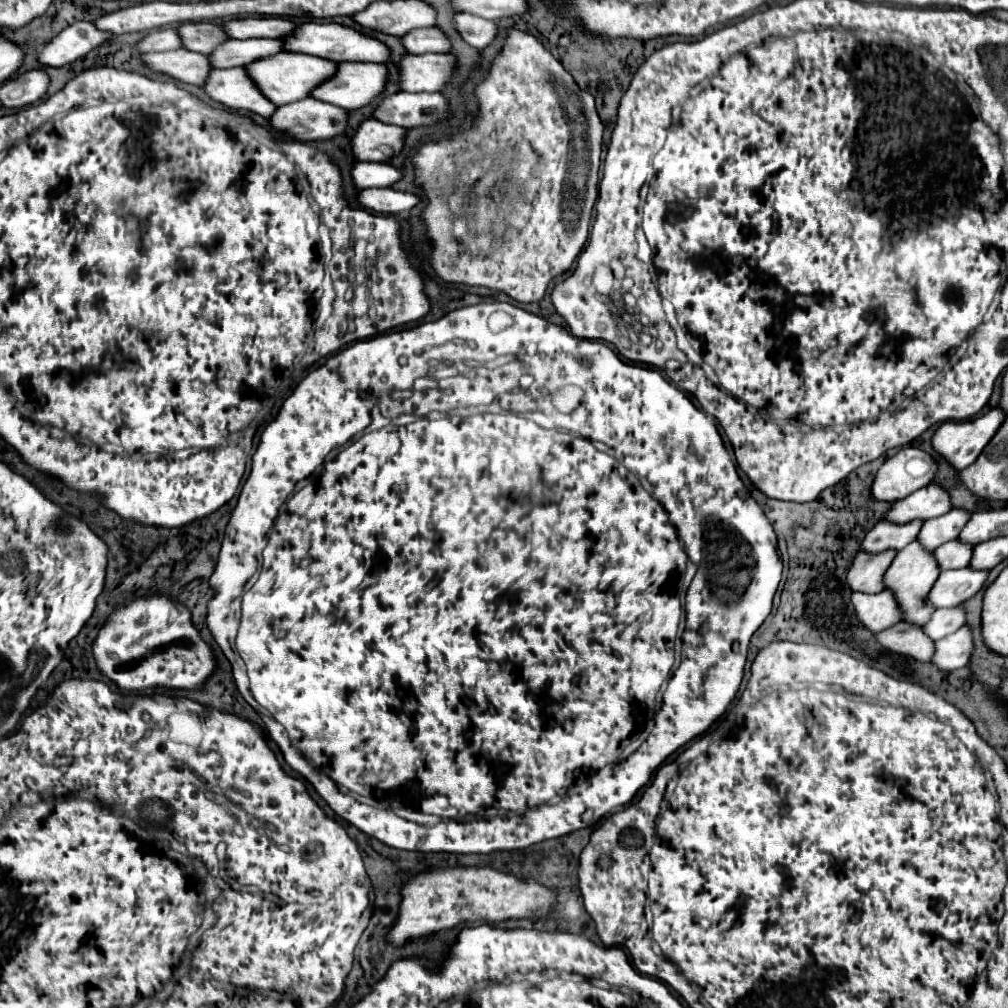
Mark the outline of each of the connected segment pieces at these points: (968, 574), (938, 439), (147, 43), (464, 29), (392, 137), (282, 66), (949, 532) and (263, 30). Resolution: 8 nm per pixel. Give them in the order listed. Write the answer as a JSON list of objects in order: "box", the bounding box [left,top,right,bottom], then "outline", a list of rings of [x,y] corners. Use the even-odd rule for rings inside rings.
[{"box":[929,567,987,609],"outline":[[[969,567],[943,571],[937,577],[933,589],[929,591],[929,603],[935,609],[955,607],[955,605],[971,599],[981,589],[985,579],[987,579],[985,571],[973,571]]]},{"box":[931,409,1005,471],"outline":[[[991,409],[983,417],[971,421],[951,421],[943,423],[931,437],[931,447],[957,471],[969,467],[983,447],[997,433],[1003,423],[1005,413],[1001,409]]]},{"box":[137,27,181,53],"outline":[[[173,27],[167,29],[157,29],[145,35],[137,43],[139,53],[149,53],[149,51],[171,51],[171,49],[181,49],[181,39]]]},{"box":[453,13,497,49],"outline":[[[459,13],[453,17],[455,31],[463,37],[463,41],[471,47],[483,49],[497,37],[497,25],[495,21],[481,19],[469,13]]]},{"box":[351,119,405,161],"outline":[[[367,119],[351,137],[353,157],[357,161],[387,161],[401,151],[403,137],[405,129]]]},{"box":[245,53,337,105],"outline":[[[275,53],[273,57],[265,57],[265,61],[251,61],[245,71],[247,75],[255,81],[257,89],[273,101],[273,105],[285,105],[293,101],[301,101],[309,97],[309,93],[325,79],[329,79],[335,73],[337,65],[333,61],[313,57],[313,55],[303,55],[303,53]]]},{"box":[917,509,971,553],"outline":[[[953,509],[937,519],[927,519],[927,521],[923,521],[917,541],[921,543],[921,547],[925,547],[931,553],[939,545],[957,539],[957,533],[963,529],[963,525],[969,521],[969,517],[971,517],[969,511]]]},{"box":[221,17,295,39],"outline":[[[247,17],[231,19],[221,23],[229,39],[251,39],[251,37],[283,37],[295,29],[295,23],[281,17]]]}]

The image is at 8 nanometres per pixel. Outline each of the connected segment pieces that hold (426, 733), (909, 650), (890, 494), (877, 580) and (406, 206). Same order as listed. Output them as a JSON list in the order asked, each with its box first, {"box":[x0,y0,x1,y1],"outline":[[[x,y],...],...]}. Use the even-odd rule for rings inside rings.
[{"box":[207,301,781,853],"outline":[[[495,301],[495,303],[479,303],[479,305],[471,305],[471,307],[463,307],[463,309],[451,311],[451,313],[443,315],[443,317],[437,319],[437,321],[421,323],[419,327],[413,327],[413,329],[393,331],[393,333],[385,333],[385,335],[379,335],[379,337],[373,337],[373,339],[367,339],[367,341],[359,341],[359,343],[355,343],[355,345],[343,349],[341,353],[329,357],[321,367],[313,369],[313,371],[311,371],[311,373],[309,373],[309,375],[307,375],[307,377],[305,377],[305,379],[295,387],[295,391],[285,399],[283,407],[281,407],[279,413],[277,413],[277,419],[273,419],[273,421],[265,427],[265,431],[263,431],[263,441],[259,443],[259,447],[257,447],[257,451],[255,451],[255,455],[253,455],[251,473],[249,473],[249,477],[247,477],[247,481],[245,481],[245,485],[243,485],[243,489],[241,489],[241,495],[239,495],[237,507],[235,507],[235,511],[233,511],[233,515],[231,515],[231,521],[229,521],[229,525],[227,525],[227,529],[225,529],[223,547],[221,547],[219,559],[217,559],[217,567],[215,567],[215,571],[213,571],[211,579],[209,579],[209,585],[211,585],[211,589],[213,589],[213,599],[207,603],[207,627],[209,627],[211,635],[213,635],[213,641],[217,643],[217,647],[223,651],[223,655],[225,655],[227,661],[231,663],[233,679],[239,693],[241,693],[243,699],[245,699],[245,701],[247,701],[247,703],[249,703],[249,705],[259,713],[265,724],[269,738],[277,743],[277,747],[281,749],[281,753],[283,753],[287,765],[289,765],[293,771],[297,771],[299,775],[303,775],[303,777],[305,777],[305,779],[315,787],[315,791],[317,791],[317,793],[327,801],[327,805],[329,805],[329,807],[331,807],[339,817],[343,817],[345,821],[349,821],[349,823],[355,825],[359,831],[367,833],[369,837],[375,837],[375,839],[379,839],[381,843],[385,843],[385,845],[389,845],[389,847],[405,849],[405,851],[423,851],[423,853],[491,853],[491,851],[513,851],[513,849],[525,849],[525,847],[529,847],[529,845],[535,845],[535,843],[541,843],[541,841],[547,841],[547,839],[555,839],[555,837],[569,835],[569,833],[579,831],[579,829],[583,829],[583,827],[591,827],[591,825],[595,825],[599,819],[603,819],[605,815],[611,815],[611,813],[619,811],[621,807],[625,807],[625,805],[627,805],[627,803],[637,795],[637,791],[639,791],[643,785],[649,783],[653,771],[655,771],[655,769],[657,769],[657,767],[659,767],[659,765],[661,765],[661,763],[663,763],[671,753],[675,753],[679,747],[687,745],[691,739],[703,735],[703,733],[705,733],[705,731],[707,731],[707,729],[709,729],[709,727],[711,727],[711,725],[713,725],[713,723],[715,723],[715,721],[717,721],[717,719],[727,711],[727,707],[729,707],[731,701],[735,699],[735,695],[737,695],[737,691],[739,691],[739,685],[741,685],[741,679],[743,679],[743,667],[745,667],[745,661],[747,661],[747,645],[749,645],[749,639],[751,639],[751,635],[761,627],[761,623],[767,619],[767,615],[771,613],[773,595],[775,595],[777,585],[779,585],[779,579],[781,579],[781,557],[779,557],[779,549],[777,549],[777,537],[775,537],[775,531],[773,531],[769,519],[765,517],[763,509],[755,503],[755,499],[751,497],[751,493],[747,491],[747,487],[743,485],[743,481],[739,479],[737,469],[735,469],[734,456],[729,453],[727,448],[728,447],[725,445],[723,439],[721,439],[721,435],[719,435],[719,429],[715,419],[713,419],[711,415],[707,415],[705,411],[701,411],[699,407],[695,407],[695,403],[691,401],[691,397],[685,395],[685,391],[679,389],[677,385],[671,385],[659,369],[651,369],[651,367],[641,367],[641,365],[625,363],[625,361],[621,361],[621,357],[619,357],[619,355],[617,355],[609,345],[605,345],[605,343],[601,343],[601,341],[577,339],[575,335],[571,335],[571,333],[565,331],[563,327],[557,327],[557,325],[553,325],[553,323],[549,323],[549,321],[545,321],[545,319],[541,319],[541,317],[529,313],[529,311],[523,311],[523,309],[519,309],[519,307],[513,307],[511,303],[497,303],[497,301]],[[491,359],[501,359],[503,363],[507,361],[507,365],[509,365],[509,369],[511,369],[511,371],[509,371],[509,377],[513,377],[513,373],[517,373],[517,371],[519,371],[519,373],[523,371],[523,375],[519,377],[519,387],[515,387],[515,383],[513,383],[513,387],[505,387],[505,383],[503,383],[503,387],[501,387],[501,385],[495,387],[495,389],[497,389],[495,393],[471,393],[471,379],[465,379],[465,377],[463,377],[463,375],[471,369],[471,361],[487,363],[487,361],[491,361]],[[433,361],[443,361],[443,363],[451,363],[451,365],[455,365],[457,371],[461,373],[461,379],[463,379],[461,383],[463,383],[463,385],[459,385],[459,387],[451,387],[451,391],[439,391],[439,389],[431,389],[431,391],[415,391],[415,387],[413,387],[413,377],[421,377],[421,373],[429,373]],[[567,383],[575,383],[575,385],[579,385],[579,387],[585,389],[585,397],[583,397],[581,405],[579,405],[571,415],[563,415],[561,411],[557,411],[557,407],[555,407],[553,401],[551,401],[551,393],[553,393],[553,389],[559,389],[559,387],[563,387],[563,385],[567,385]],[[395,389],[397,389],[397,391],[413,389],[413,393],[405,393],[405,401],[393,401],[389,395],[391,395],[391,391],[395,391]],[[401,407],[403,407],[403,413],[417,415],[415,423],[405,425],[405,427],[388,425],[391,421],[385,417],[397,417],[397,415],[401,415]],[[351,439],[355,441],[353,445],[349,445],[347,449],[343,449],[343,451],[341,451],[333,461],[325,463],[325,467],[321,469],[321,473],[319,473],[317,477],[311,477],[311,481],[309,481],[301,491],[297,491],[297,493],[295,493],[287,503],[283,503],[301,479],[309,477],[309,475],[311,475],[319,465],[323,465],[325,457],[327,457],[333,449],[345,445],[345,443],[351,441]],[[579,445],[589,445],[589,447],[593,445],[597,451],[603,451],[603,453],[607,453],[607,455],[611,455],[611,457],[615,457],[615,459],[629,459],[629,457],[635,459],[635,457],[639,457],[639,461],[573,461],[573,459],[577,457],[577,455],[575,455],[575,447],[579,447]],[[273,521],[275,521],[275,527],[273,527],[273,531],[271,531],[271,535],[269,535],[267,547],[265,547],[265,551],[263,551],[263,569],[261,569],[259,579],[255,581],[255,585],[253,585],[253,587],[243,595],[243,615],[241,615],[241,601],[237,601],[237,599],[241,597],[241,593],[243,593],[243,589],[245,589],[245,583],[255,575],[255,571],[257,571],[257,567],[259,567],[259,561],[257,561],[257,547],[267,539],[267,531],[271,529]],[[687,555],[689,555],[689,559],[691,559],[699,569],[697,569],[697,575],[695,575],[695,579],[691,581],[691,587],[689,587],[689,591],[687,591],[685,631],[681,635],[681,665],[677,667],[677,671],[675,671],[673,677],[669,679],[667,689],[665,689],[665,693],[663,693],[663,707],[661,707],[661,711],[655,715],[655,711],[657,711],[657,709],[655,709],[655,707],[657,707],[657,703],[655,703],[657,693],[659,693],[663,681],[669,677],[669,671],[671,671],[671,667],[673,667],[673,663],[675,663],[675,649],[673,649],[675,643],[673,643],[673,641],[675,641],[675,635],[677,635],[677,629],[679,629],[679,621],[681,621],[681,601],[679,601],[679,593],[677,593],[677,581],[679,581],[679,575],[685,573],[685,567],[687,567],[687,561],[689,561]],[[727,557],[729,557],[729,559],[731,559],[731,557],[733,557],[733,559],[739,559],[739,565],[751,565],[751,573],[753,573],[753,575],[751,575],[753,579],[751,579],[749,587],[745,589],[743,597],[741,597],[739,601],[733,601],[733,603],[723,603],[723,601],[719,601],[719,599],[715,597],[715,593],[709,589],[709,583],[707,583],[707,577],[705,577],[707,567],[709,567],[711,561],[713,561],[713,563],[727,563]],[[653,717],[655,717],[655,727],[653,727],[651,735],[647,737],[647,741],[645,741],[637,751],[633,751],[627,759],[623,759],[621,763],[617,763],[617,765],[613,767],[613,771],[611,771],[609,777],[603,777],[603,779],[601,779],[601,777],[593,777],[593,775],[595,775],[599,769],[603,769],[605,765],[615,763],[617,757],[619,757],[621,751],[623,751],[623,745],[625,745],[627,741],[633,741],[633,739],[637,737],[637,733],[639,733],[639,731],[647,725],[647,721],[651,721]],[[387,791],[395,791],[397,794],[393,793],[385,796],[383,799],[376,797],[377,793],[387,793]],[[380,803],[384,806],[390,806],[395,809],[401,808],[403,805],[409,805],[409,807],[413,807],[413,809],[419,809],[421,813],[428,813],[428,815],[434,815],[443,820],[448,819],[449,821],[437,823],[435,827],[419,827],[419,825],[415,825],[415,823],[411,823],[411,821],[407,821],[407,819],[397,817],[397,815],[395,815],[393,811],[389,811],[389,809],[377,809],[377,807],[373,807],[373,805],[381,805]]]},{"box":[875,623,933,661],"outline":[[[897,623],[883,633],[875,633],[875,641],[889,653],[913,657],[917,661],[929,661],[933,655],[933,641],[917,625]]]},{"box":[871,447,937,503],"outline":[[[915,447],[901,449],[877,471],[871,483],[871,499],[887,503],[899,501],[915,489],[929,485],[935,471],[937,465],[925,451]]]},{"box":[847,551,895,593],"outline":[[[883,551],[877,555],[857,553],[849,571],[847,585],[859,593],[879,593],[883,591],[883,573],[891,565],[895,551]]]},{"box":[357,187,419,213],"outline":[[[371,187],[371,189],[359,191],[357,203],[359,203],[359,207],[377,211],[377,213],[401,213],[401,211],[409,211],[413,205],[417,205],[419,197],[413,193],[395,191],[391,187],[385,187],[385,189]]]}]

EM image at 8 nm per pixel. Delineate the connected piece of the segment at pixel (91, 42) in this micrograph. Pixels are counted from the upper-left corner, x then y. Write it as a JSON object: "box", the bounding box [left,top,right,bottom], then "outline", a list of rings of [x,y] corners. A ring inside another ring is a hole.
{"box":[37,21,111,67],"outline":[[[77,21],[65,27],[57,37],[53,37],[37,55],[37,61],[45,67],[65,67],[75,59],[87,55],[91,49],[99,47],[111,33],[99,31],[93,23]]]}

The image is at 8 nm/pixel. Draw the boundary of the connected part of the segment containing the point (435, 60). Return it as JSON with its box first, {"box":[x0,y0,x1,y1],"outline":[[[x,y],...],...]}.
{"box":[399,53,455,93],"outline":[[[451,53],[403,55],[399,59],[399,89],[409,93],[441,91],[453,75],[455,57]]]}

